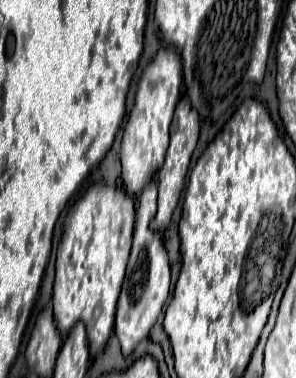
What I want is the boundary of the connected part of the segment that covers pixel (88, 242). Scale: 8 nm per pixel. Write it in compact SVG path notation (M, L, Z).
M94 184L70 206L64 220L64 232L56 254L56 280L52 298L54 322L62 334L68 334L76 322L84 322L88 326L92 358L104 352L106 342L114 330L116 304L132 248L134 216L134 198L130 198L122 188Z

